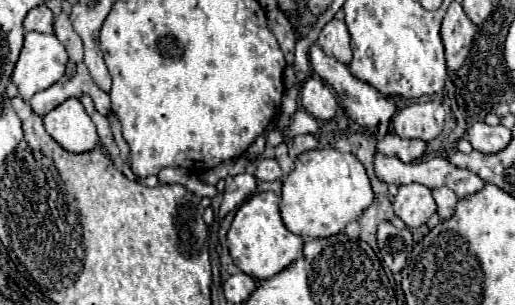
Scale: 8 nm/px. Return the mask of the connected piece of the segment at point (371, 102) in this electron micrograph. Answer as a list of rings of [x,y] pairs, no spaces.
[[[311,44],[311,46],[309,46],[309,60],[311,60],[313,70],[315,70],[331,88],[335,88],[335,90],[339,92],[339,96],[343,96],[343,100],[345,100],[345,110],[347,110],[347,114],[351,116],[351,120],[355,120],[355,122],[359,122],[359,124],[363,124],[363,126],[369,126],[369,128],[379,126],[381,122],[391,120],[391,116],[395,114],[395,98],[387,98],[387,96],[379,94],[375,88],[371,88],[369,84],[357,80],[357,78],[349,72],[349,68],[347,68],[345,64],[337,62],[335,58],[329,58],[329,56],[321,50],[319,44]]]

